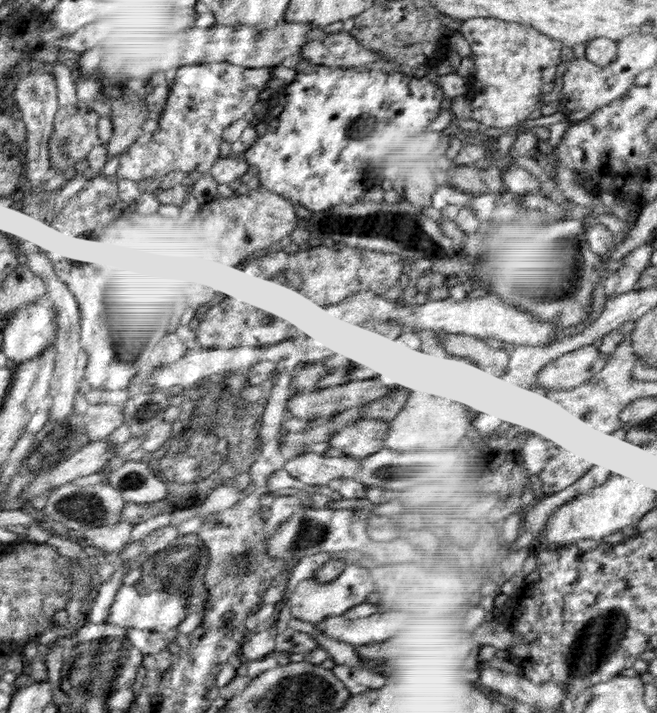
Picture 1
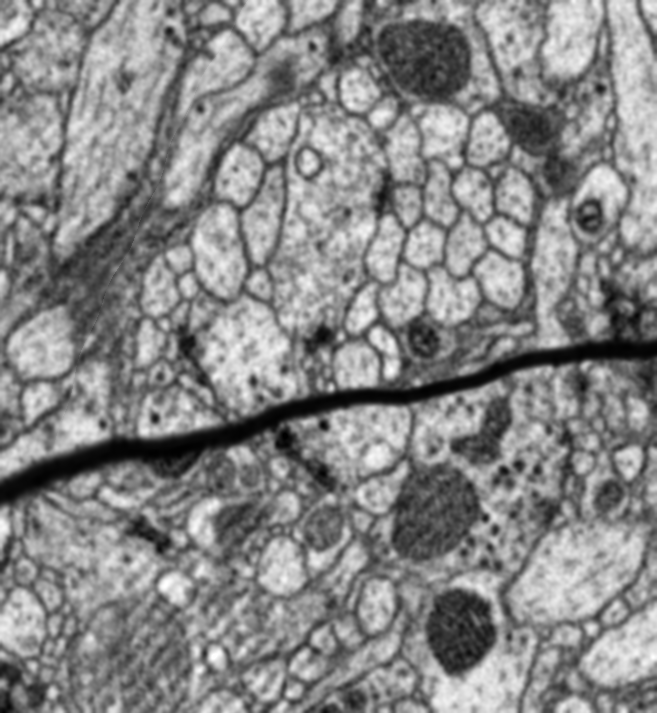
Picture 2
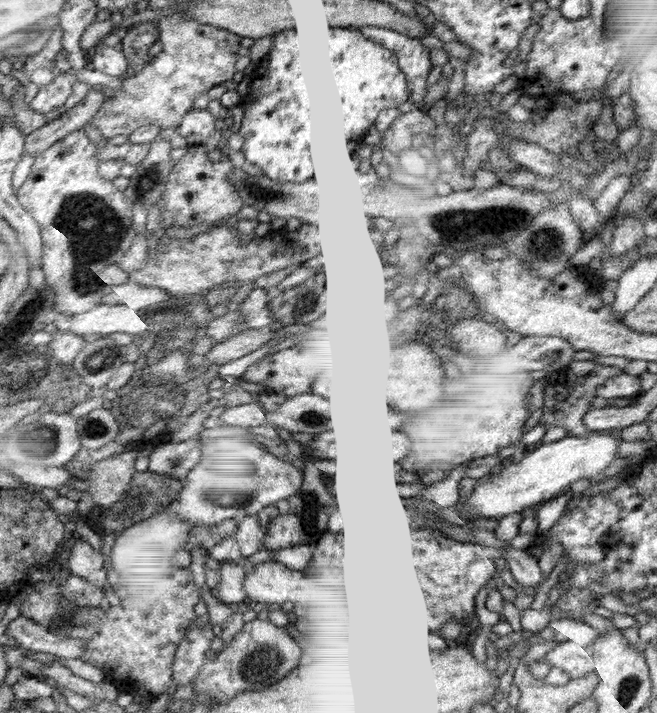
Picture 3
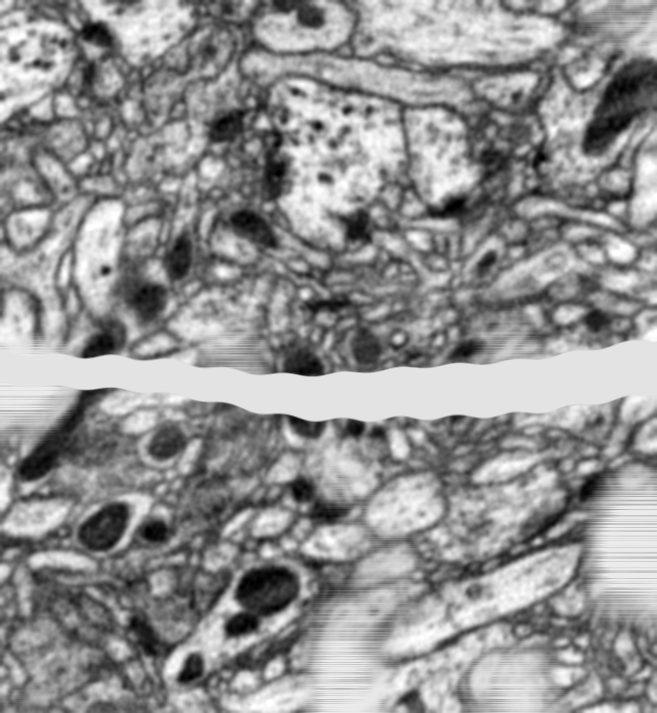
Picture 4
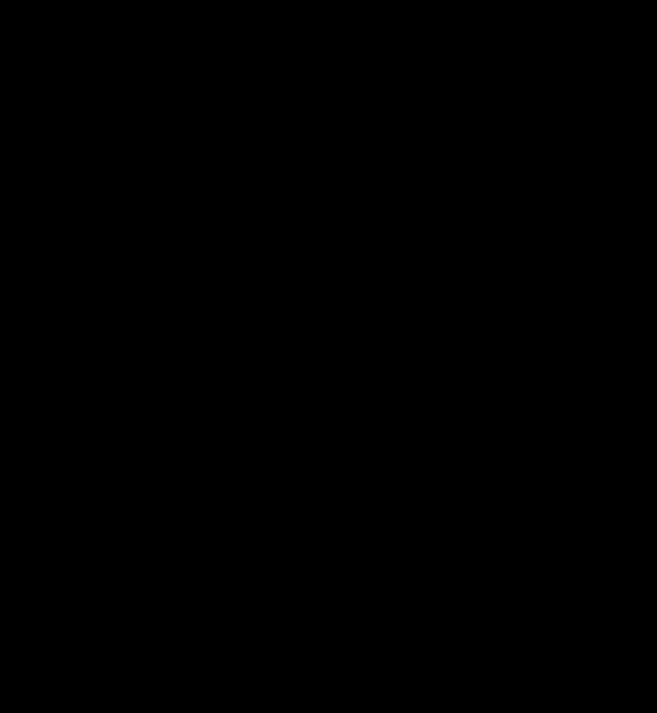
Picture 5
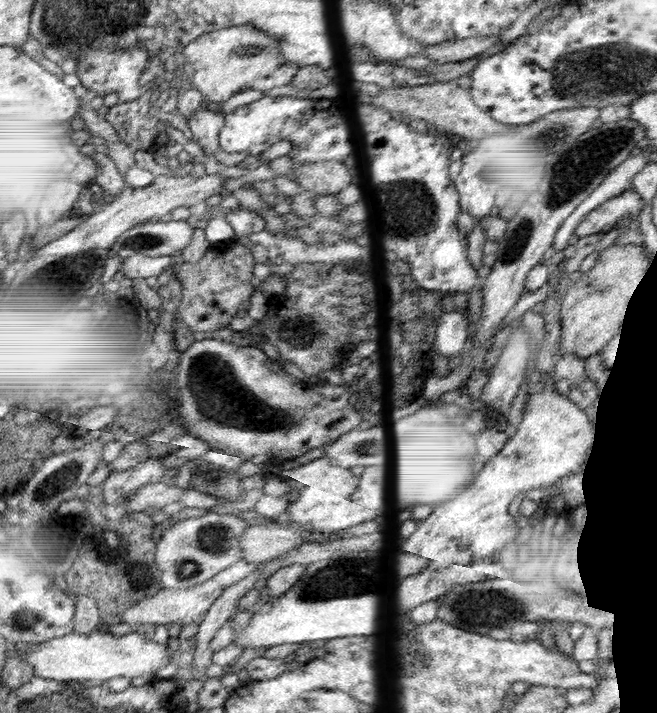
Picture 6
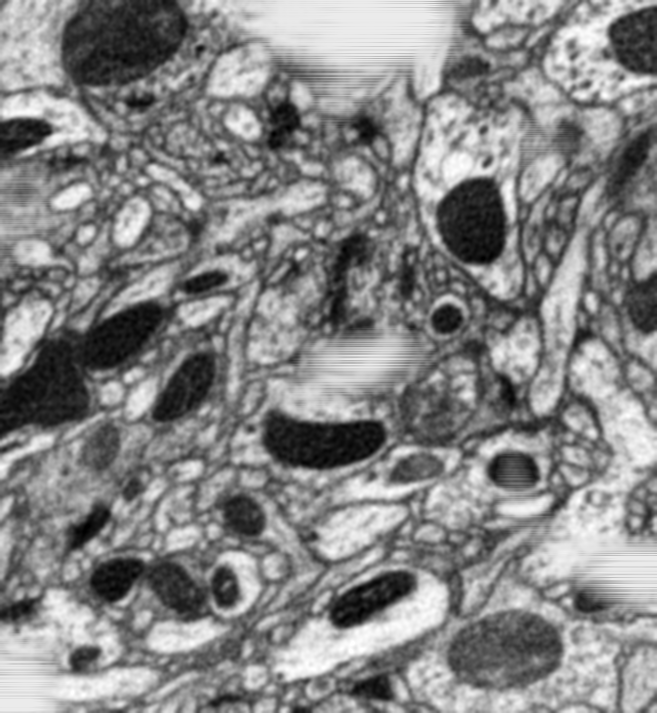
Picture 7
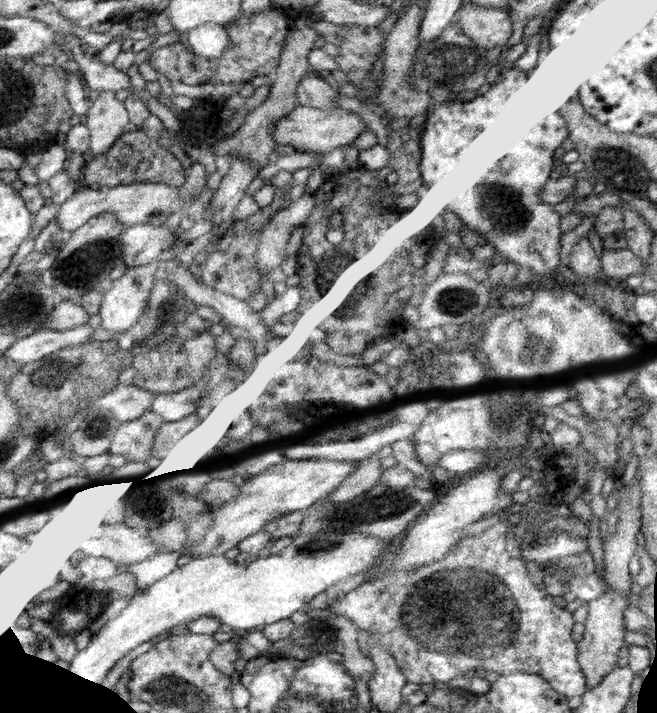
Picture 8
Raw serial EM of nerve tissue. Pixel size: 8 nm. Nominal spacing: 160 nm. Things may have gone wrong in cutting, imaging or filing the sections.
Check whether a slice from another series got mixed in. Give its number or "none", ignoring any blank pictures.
2

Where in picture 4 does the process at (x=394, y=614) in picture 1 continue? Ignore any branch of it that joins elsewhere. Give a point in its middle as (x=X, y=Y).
(x=293, y=695)

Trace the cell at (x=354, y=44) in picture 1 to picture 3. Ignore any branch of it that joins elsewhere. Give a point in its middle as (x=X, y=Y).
(x=414, y=60)

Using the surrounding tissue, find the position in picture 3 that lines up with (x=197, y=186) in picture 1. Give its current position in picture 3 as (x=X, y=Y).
(x=169, y=151)

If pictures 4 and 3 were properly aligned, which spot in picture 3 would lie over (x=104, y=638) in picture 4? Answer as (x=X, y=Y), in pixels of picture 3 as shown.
(x=49, y=540)

